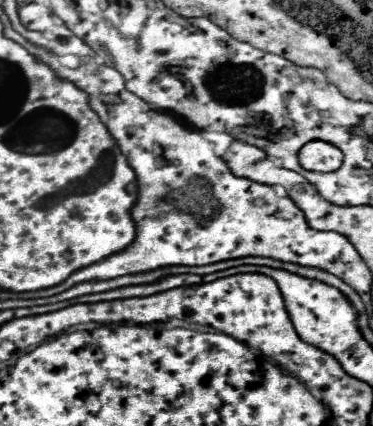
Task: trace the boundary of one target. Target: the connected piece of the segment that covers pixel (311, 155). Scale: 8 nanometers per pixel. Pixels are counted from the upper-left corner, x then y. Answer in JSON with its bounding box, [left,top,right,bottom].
[300,141,342,173]

